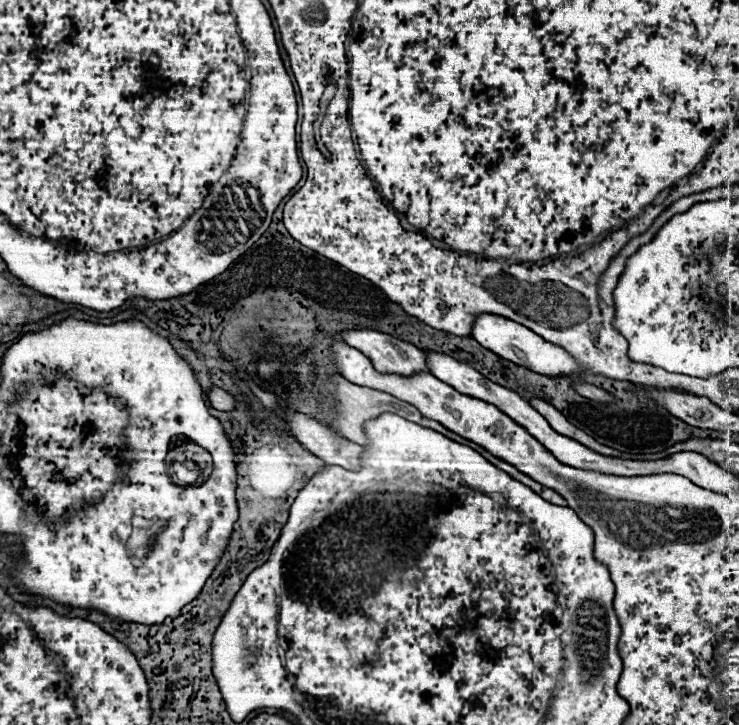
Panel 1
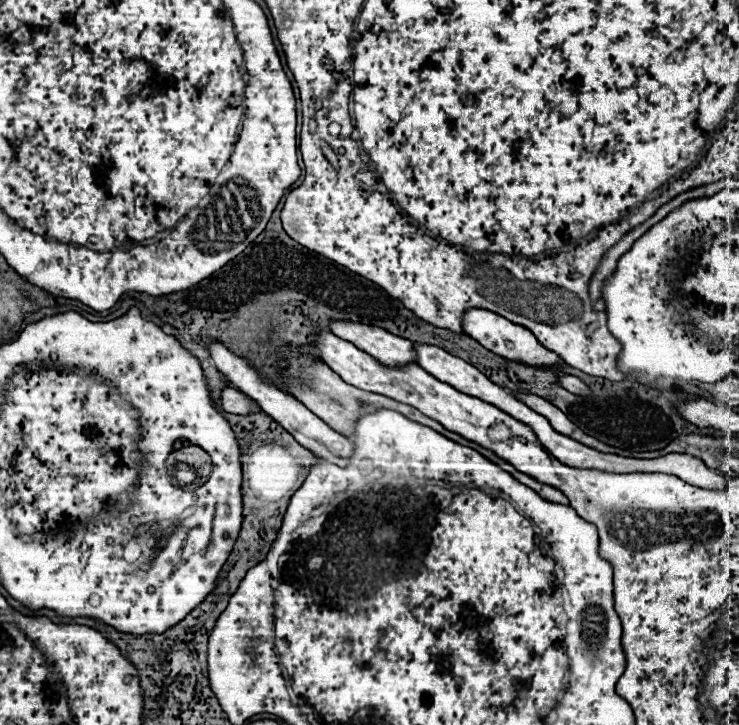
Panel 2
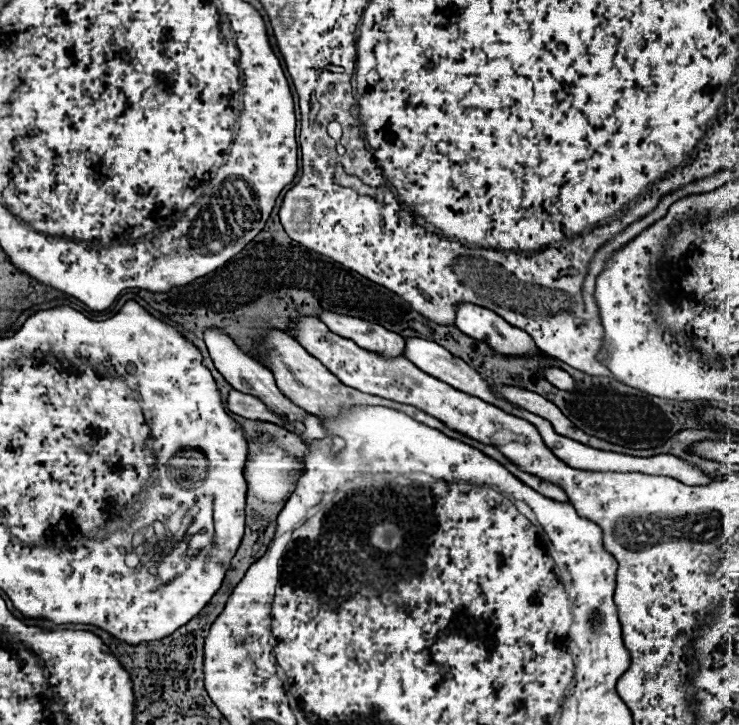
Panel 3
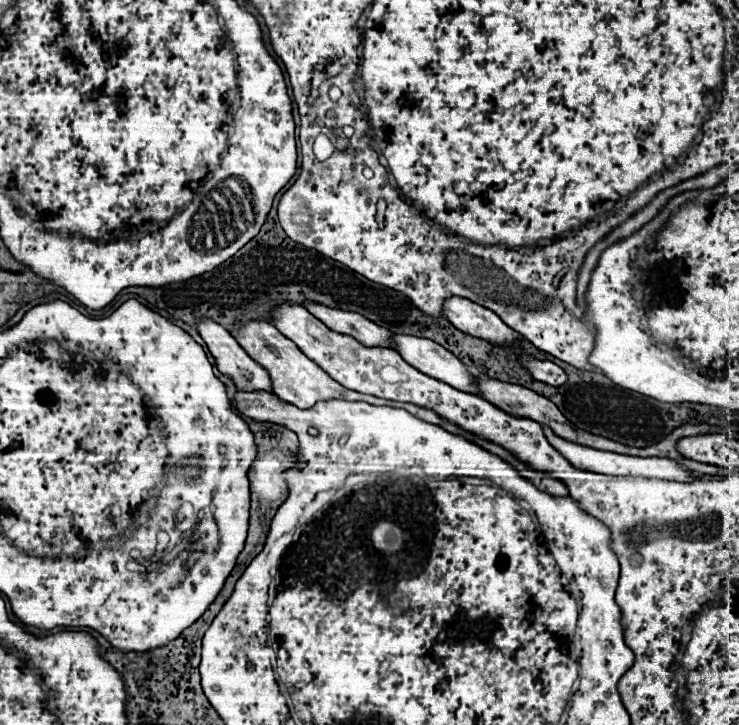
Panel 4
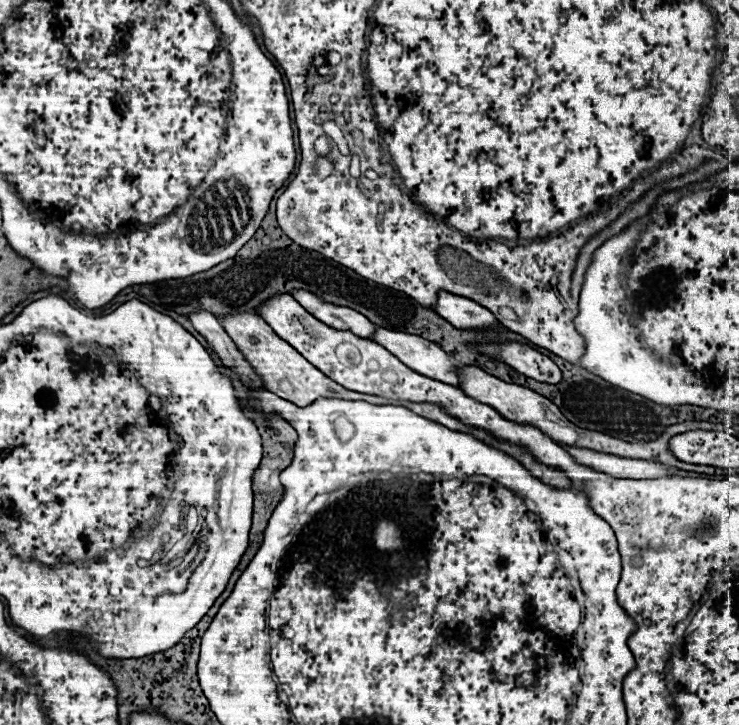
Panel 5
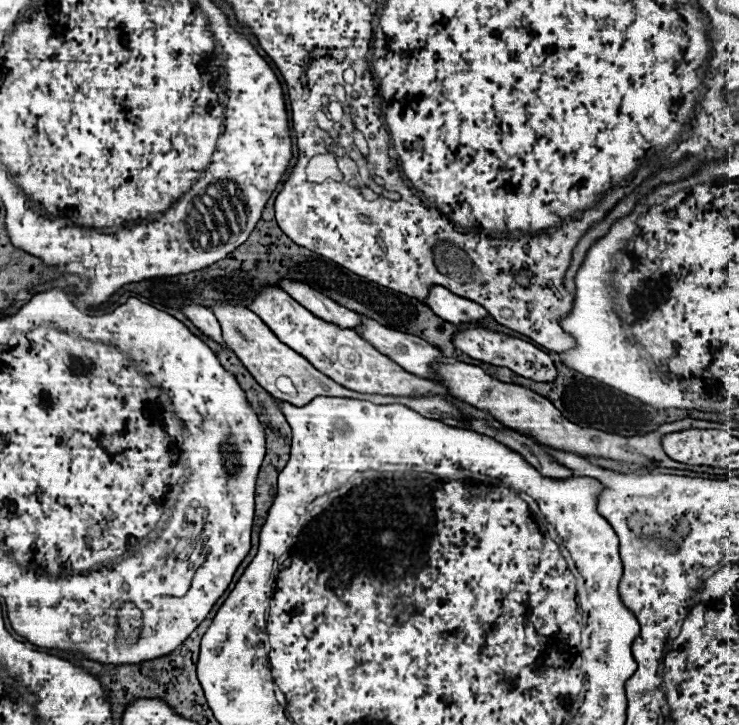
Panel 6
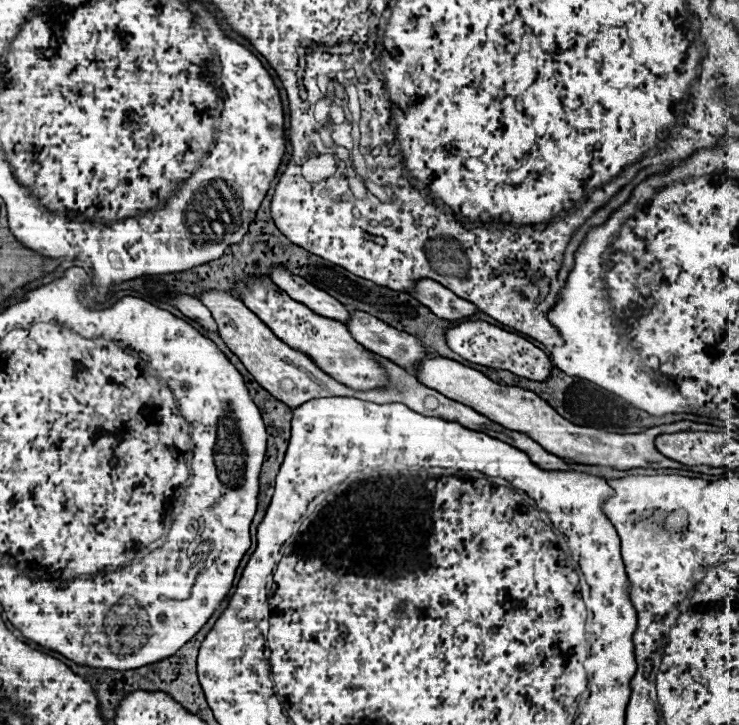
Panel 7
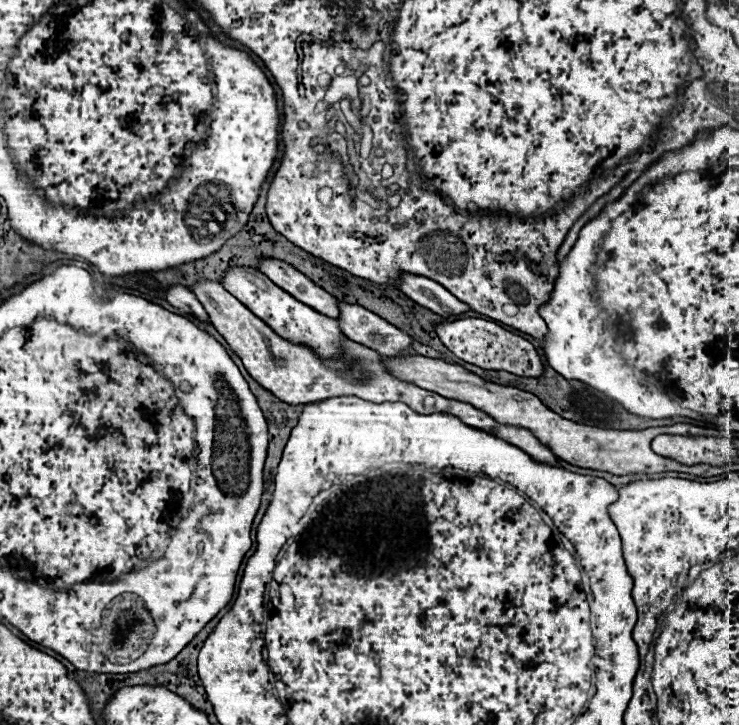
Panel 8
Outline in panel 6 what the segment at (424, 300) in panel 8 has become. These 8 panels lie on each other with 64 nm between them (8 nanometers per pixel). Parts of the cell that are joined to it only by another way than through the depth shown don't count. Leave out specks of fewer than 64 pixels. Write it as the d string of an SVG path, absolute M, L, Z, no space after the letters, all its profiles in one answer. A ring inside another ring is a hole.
M432 286L426 304L434 310L436 316L452 324L472 324L490 316L480 304L474 304L462 296L454 296L442 286Z

